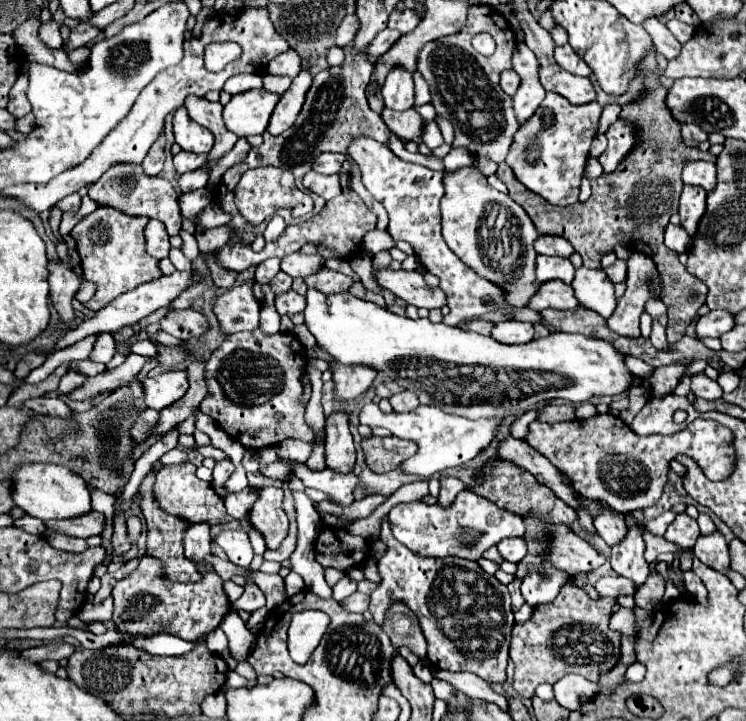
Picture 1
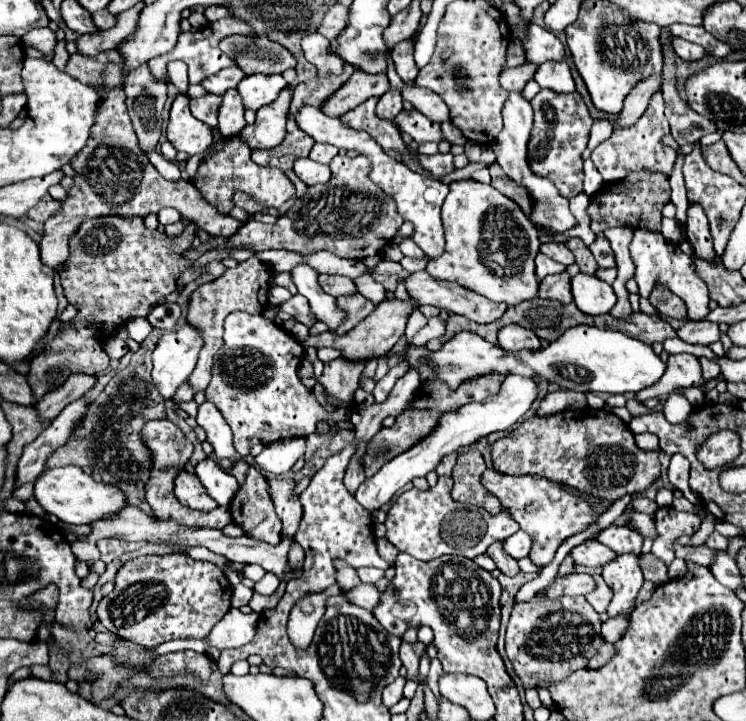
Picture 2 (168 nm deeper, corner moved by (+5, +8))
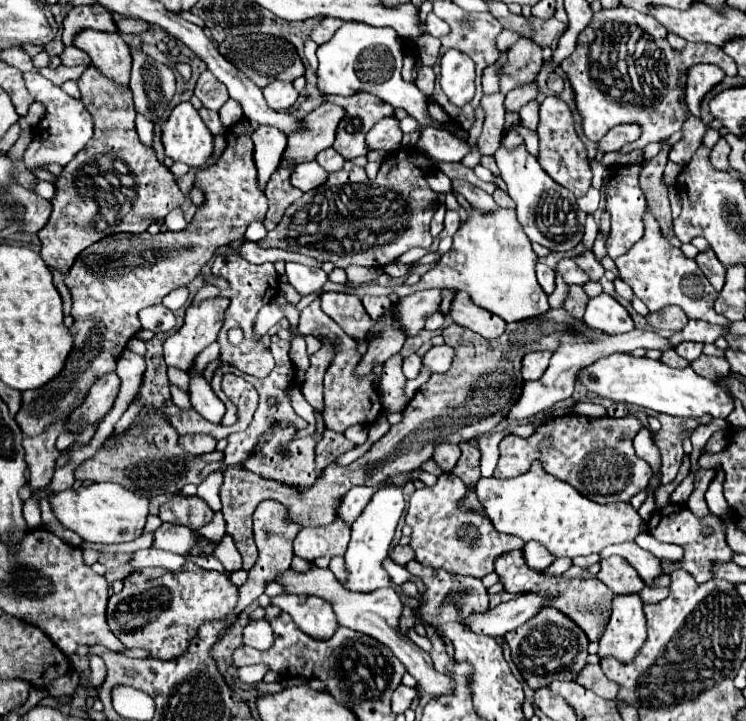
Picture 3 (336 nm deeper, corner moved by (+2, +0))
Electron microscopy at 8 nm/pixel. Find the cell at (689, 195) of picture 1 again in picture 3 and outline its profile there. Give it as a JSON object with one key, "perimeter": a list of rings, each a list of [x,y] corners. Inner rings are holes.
{"perimeter":[[[708,248],[708,250],[700,252],[700,254],[696,256],[696,262],[698,262],[700,270],[704,272],[704,276],[710,280],[710,284],[720,292],[722,286],[724,286],[724,272],[726,272],[726,268],[724,268],[722,262],[716,258],[714,250]]]}

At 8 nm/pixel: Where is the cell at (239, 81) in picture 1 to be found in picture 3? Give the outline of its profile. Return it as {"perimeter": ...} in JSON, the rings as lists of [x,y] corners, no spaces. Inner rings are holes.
{"perimeter":[[[202,72],[194,94],[200,98],[200,102],[210,110],[220,110],[222,104],[228,100],[228,90],[222,82],[218,82],[210,72]]]}

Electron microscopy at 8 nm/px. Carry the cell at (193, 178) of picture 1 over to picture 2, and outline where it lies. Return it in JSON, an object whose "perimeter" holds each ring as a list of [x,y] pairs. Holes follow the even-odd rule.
{"perimeter":[[[169,62],[167,70],[169,70],[169,80],[177,86],[179,92],[185,94],[187,86],[189,86],[189,82],[187,82],[187,66],[183,62]]]}

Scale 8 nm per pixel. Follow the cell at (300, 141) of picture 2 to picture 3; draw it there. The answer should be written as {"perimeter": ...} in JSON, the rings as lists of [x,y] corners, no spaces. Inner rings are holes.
{"perimeter":[[[280,166],[270,176],[270,182],[266,184],[266,196],[268,196],[268,214],[266,214],[266,218],[272,220],[272,222],[280,222],[286,208],[292,206],[304,194],[302,190],[298,190],[290,184],[290,174],[292,174],[292,168]]]}

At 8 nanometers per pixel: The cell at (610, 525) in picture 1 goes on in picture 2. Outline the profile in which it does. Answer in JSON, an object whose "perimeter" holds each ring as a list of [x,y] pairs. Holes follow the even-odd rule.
{"perimeter":[[[609,526],[599,534],[599,542],[615,550],[617,554],[635,554],[641,556],[641,546],[643,546],[643,536],[635,534],[629,526]]]}

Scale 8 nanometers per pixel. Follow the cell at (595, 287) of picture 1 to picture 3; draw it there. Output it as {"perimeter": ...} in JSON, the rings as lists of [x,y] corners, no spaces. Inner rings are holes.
{"perimeter":[[[606,292],[588,300],[586,314],[582,320],[590,328],[602,330],[606,334],[622,334],[622,332],[630,332],[634,328],[634,322],[630,318],[628,310]]]}

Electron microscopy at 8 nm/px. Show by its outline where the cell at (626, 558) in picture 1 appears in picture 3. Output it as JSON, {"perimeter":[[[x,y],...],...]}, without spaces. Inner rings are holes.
{"perimeter":[[[640,594],[614,596],[612,616],[600,638],[598,654],[616,656],[622,662],[630,662],[646,640],[646,618],[642,614]]]}

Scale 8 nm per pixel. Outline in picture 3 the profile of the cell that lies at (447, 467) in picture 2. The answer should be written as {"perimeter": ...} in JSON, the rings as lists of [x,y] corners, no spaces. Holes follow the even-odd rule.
{"perimeter":[[[438,444],[438,446],[436,446],[436,450],[434,450],[434,462],[436,462],[436,466],[438,466],[442,472],[450,474],[450,472],[454,470],[454,466],[456,466],[456,462],[458,462],[458,456],[460,456],[460,454],[462,454],[460,446],[452,446],[452,444]]]}

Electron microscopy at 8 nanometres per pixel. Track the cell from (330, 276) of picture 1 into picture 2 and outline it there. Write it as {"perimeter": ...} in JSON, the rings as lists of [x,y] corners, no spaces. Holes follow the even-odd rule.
{"perimeter":[[[321,274],[319,276],[319,284],[323,286],[323,290],[327,294],[331,294],[333,298],[339,298],[339,296],[351,296],[355,294],[355,284],[351,278],[345,278],[345,276],[329,276],[329,274]]]}

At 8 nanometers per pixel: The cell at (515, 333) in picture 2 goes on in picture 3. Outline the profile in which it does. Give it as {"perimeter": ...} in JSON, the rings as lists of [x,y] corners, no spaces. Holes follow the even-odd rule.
{"perimeter":[[[530,352],[522,358],[522,378],[524,380],[538,380],[550,362],[550,352]]]}

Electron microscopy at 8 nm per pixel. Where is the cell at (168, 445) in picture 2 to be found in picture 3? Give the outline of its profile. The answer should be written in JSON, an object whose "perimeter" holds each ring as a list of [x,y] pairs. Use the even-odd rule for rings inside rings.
{"perimeter":[[[192,434],[192,436],[182,436],[180,446],[190,454],[206,454],[216,448],[216,440],[208,434]]]}

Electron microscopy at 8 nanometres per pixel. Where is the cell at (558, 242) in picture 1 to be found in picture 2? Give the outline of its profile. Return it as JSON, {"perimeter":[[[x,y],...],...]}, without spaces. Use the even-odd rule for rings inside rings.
{"perimeter":[[[549,242],[549,244],[541,244],[541,252],[543,252],[545,256],[553,258],[555,262],[561,262],[565,268],[567,268],[569,264],[575,262],[571,250],[569,250],[565,244],[553,244],[553,242]]]}

